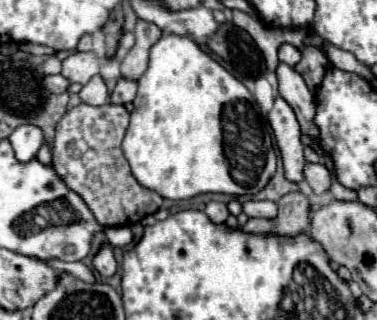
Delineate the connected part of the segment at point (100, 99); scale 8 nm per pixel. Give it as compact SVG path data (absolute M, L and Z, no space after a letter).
M95 75L95 77L81 89L79 97L81 97L83 103L93 105L93 107L99 107L99 105L103 105L103 103L109 101L109 91L107 91L103 79L101 79L99 75Z

